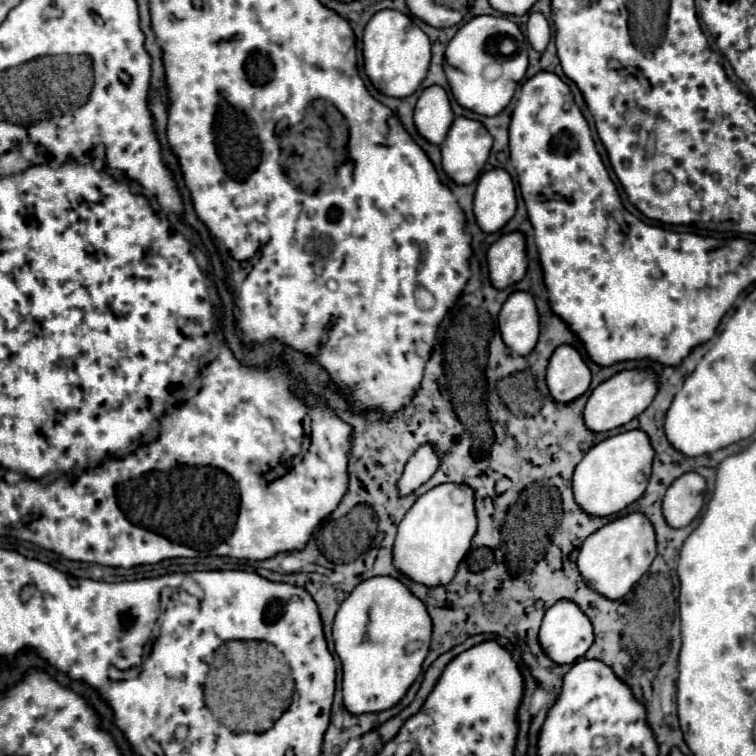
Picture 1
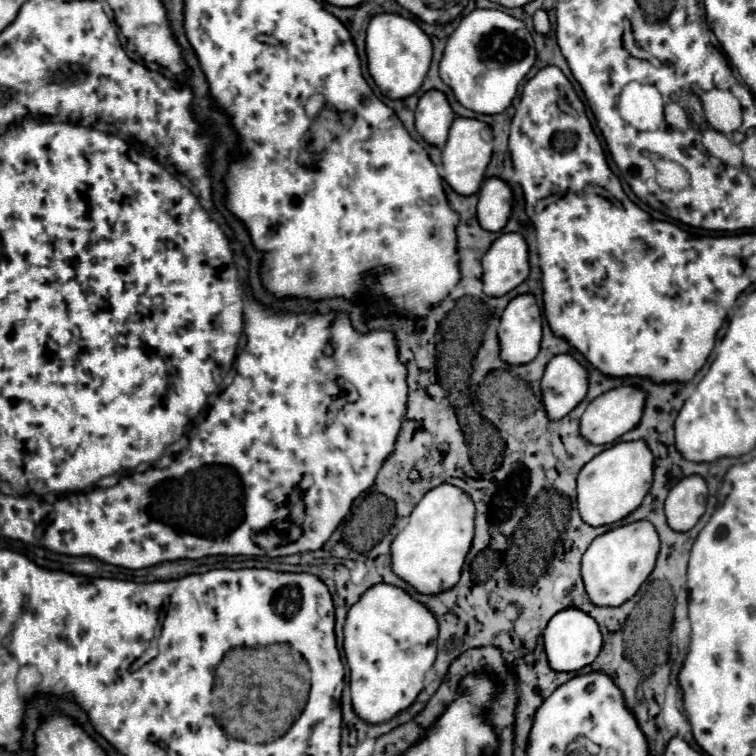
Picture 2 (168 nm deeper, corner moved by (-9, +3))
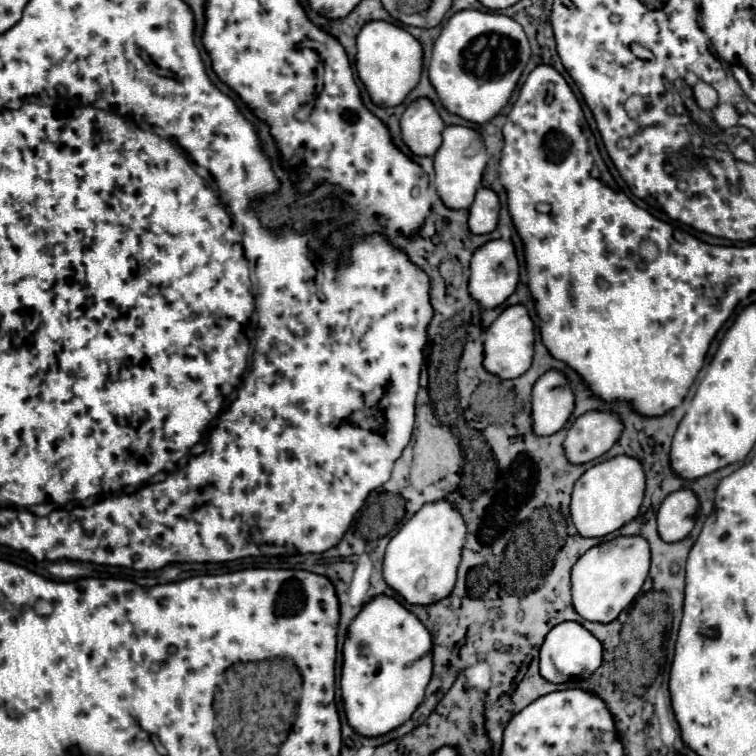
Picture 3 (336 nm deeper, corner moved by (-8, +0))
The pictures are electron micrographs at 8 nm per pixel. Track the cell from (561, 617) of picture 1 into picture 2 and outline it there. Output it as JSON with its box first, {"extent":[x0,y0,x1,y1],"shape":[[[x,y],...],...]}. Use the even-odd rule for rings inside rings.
{"extent":[543,608,603,672],"shape":[[[565,608],[557,612],[549,620],[543,640],[545,640],[545,652],[549,658],[549,666],[557,672],[573,672],[573,670],[579,670],[591,664],[597,658],[601,650],[601,642],[603,642],[597,622],[579,608]]]}

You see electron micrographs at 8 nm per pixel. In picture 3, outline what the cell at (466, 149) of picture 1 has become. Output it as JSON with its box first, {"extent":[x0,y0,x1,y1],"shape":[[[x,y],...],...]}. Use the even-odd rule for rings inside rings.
{"extent":[432,125,486,209],"shape":[[[450,125],[444,127],[442,131],[442,145],[436,151],[436,155],[432,157],[434,161],[434,171],[436,171],[436,193],[442,199],[442,203],[448,209],[468,209],[470,203],[474,201],[474,195],[480,187],[480,179],[482,179],[482,171],[486,167],[486,153],[480,151],[476,157],[468,159],[464,157],[464,149],[478,137],[478,133],[470,127],[460,127],[460,125]]]}

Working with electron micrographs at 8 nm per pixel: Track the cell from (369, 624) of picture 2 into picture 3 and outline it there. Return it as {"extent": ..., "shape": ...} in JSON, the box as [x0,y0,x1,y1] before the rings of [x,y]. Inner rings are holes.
{"extent":[340,595,432,737],"shape":[[[380,595],[362,607],[362,611],[348,627],[348,637],[344,643],[342,679],[340,679],[346,719],[356,733],[360,733],[362,737],[386,735],[412,717],[412,713],[424,699],[424,689],[432,675],[430,641],[432,639],[426,627],[422,627],[422,623],[418,623],[418,619],[414,619],[414,615],[410,615],[410,611],[406,611],[396,599]]]}

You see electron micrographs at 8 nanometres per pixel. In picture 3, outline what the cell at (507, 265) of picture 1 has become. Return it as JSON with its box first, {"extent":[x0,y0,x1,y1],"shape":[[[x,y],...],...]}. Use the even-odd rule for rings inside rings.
{"extent":[468,239,518,309],"shape":[[[504,239],[488,241],[474,251],[470,261],[468,293],[478,305],[486,309],[494,309],[502,305],[514,293],[516,283],[518,283],[518,259],[514,253],[514,245],[510,241],[504,241]]]}

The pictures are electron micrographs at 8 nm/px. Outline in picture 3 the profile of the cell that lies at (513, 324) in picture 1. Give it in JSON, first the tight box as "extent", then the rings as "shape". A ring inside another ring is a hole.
{"extent":[484,305,534,379],"shape":[[[524,305],[506,307],[484,333],[484,369],[500,379],[516,379],[532,365],[534,355],[534,323]]]}

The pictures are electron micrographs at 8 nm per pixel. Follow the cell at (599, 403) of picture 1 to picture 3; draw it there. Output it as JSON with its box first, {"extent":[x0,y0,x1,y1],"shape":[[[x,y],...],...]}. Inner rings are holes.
{"extent":[564,411,622,465],"shape":[[[588,411],[578,417],[564,439],[564,455],[572,465],[602,457],[620,437],[622,423],[612,413]]]}

